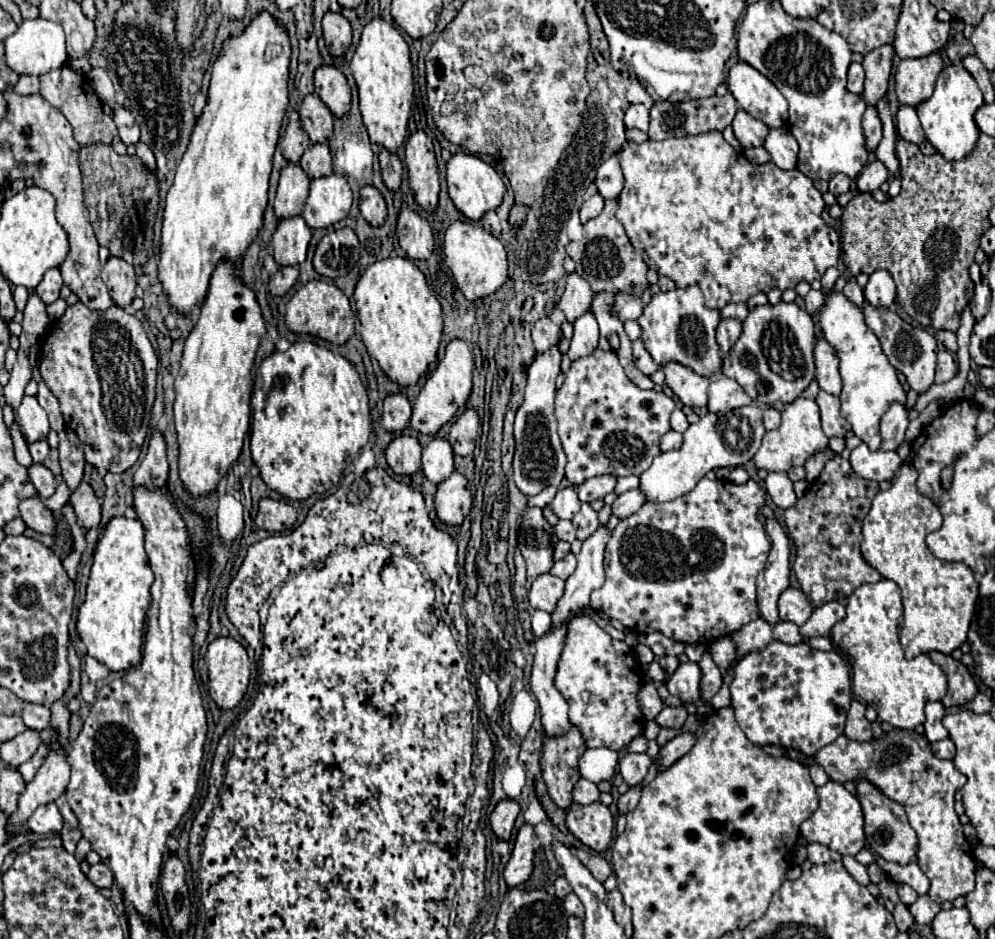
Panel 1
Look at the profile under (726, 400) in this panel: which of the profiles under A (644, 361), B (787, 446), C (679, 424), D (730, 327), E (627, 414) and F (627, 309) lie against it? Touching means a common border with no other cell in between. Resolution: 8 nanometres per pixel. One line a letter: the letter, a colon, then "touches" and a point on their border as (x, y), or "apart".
A: apart
B: apart
C: apart
D: apart
E: apart
F: apart

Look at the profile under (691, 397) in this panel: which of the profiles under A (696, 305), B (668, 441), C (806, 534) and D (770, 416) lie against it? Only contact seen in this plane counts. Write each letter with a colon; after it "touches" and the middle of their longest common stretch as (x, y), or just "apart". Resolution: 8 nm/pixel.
A: touches (687, 367)
B: apart
C: apart
D: apart

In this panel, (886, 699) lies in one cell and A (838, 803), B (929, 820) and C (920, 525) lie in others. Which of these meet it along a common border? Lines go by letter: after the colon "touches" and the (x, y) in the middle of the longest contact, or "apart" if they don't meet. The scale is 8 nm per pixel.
A: apart
B: touches (903, 729)
C: touches (903, 621)

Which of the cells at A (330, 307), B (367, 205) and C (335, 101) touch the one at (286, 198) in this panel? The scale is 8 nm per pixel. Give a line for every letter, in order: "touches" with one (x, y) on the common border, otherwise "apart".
A: apart
B: apart
C: apart

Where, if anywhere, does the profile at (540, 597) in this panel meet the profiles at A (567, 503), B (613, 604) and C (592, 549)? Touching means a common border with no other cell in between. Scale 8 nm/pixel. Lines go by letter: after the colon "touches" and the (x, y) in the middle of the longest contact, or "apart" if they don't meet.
A: apart
B: apart
C: touches (560, 598)

